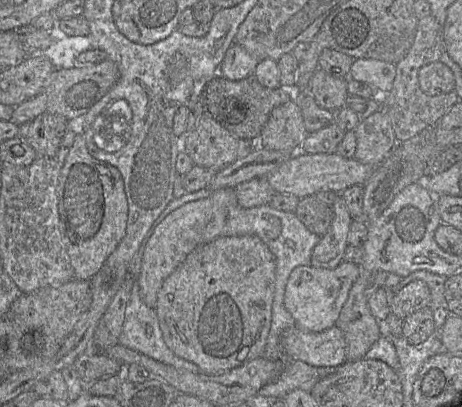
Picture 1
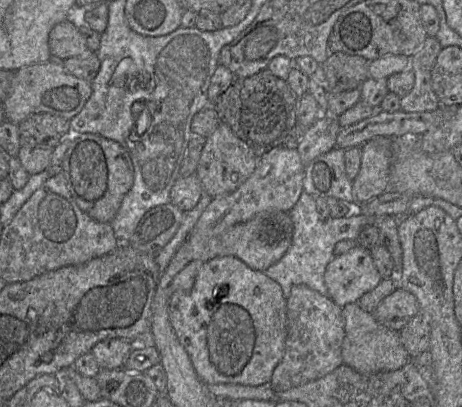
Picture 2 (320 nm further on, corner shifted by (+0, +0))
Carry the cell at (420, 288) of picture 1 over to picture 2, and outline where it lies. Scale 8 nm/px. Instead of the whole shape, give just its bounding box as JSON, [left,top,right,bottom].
[372,287,418,331]

